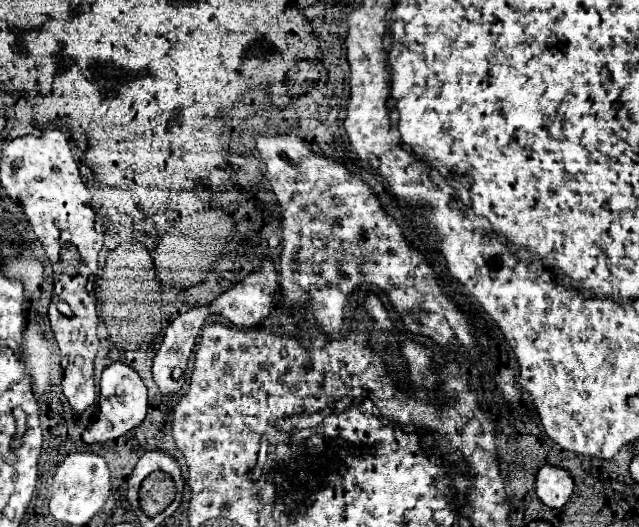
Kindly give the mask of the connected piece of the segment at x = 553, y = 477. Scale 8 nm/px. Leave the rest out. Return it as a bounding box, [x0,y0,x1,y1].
[536,464,574,508]

